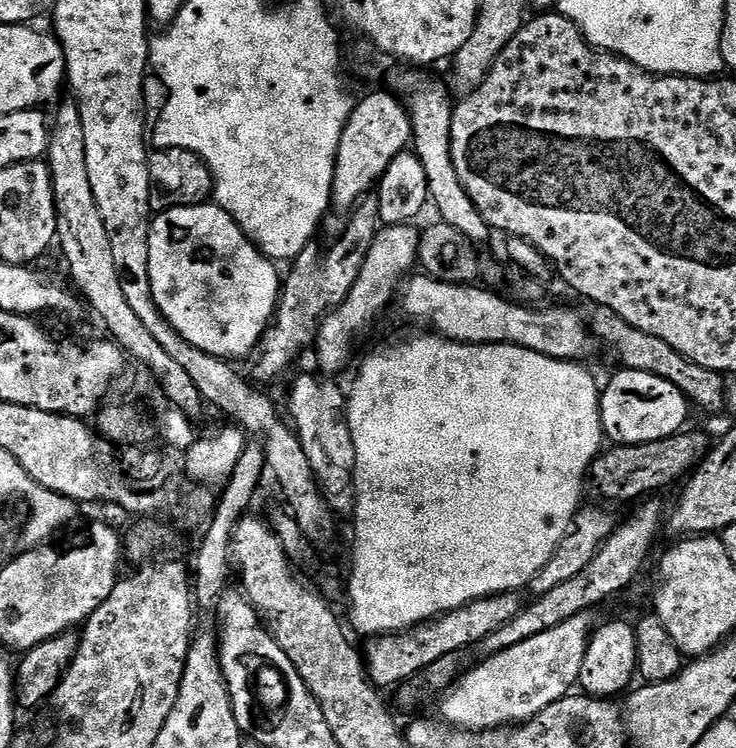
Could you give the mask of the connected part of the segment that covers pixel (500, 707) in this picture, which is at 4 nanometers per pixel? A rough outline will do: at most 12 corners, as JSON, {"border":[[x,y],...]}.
{"border":[[592,612],[483,657],[445,725],[527,724],[579,685]]}

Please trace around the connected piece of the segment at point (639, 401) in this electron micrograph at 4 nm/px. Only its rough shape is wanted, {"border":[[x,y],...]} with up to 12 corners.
{"border":[[620,370],[600,393],[616,446],[658,442],[687,425],[678,386]]}

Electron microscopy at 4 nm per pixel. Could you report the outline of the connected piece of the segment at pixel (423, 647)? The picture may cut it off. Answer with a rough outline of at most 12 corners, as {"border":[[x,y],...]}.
{"border":[[500,592],[367,641],[381,690],[471,649],[521,610]]}

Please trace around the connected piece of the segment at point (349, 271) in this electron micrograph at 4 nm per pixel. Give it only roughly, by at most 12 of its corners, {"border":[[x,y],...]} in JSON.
{"border":[[361,200],[344,233],[291,261],[252,372],[278,379],[346,299],[381,227]]}

